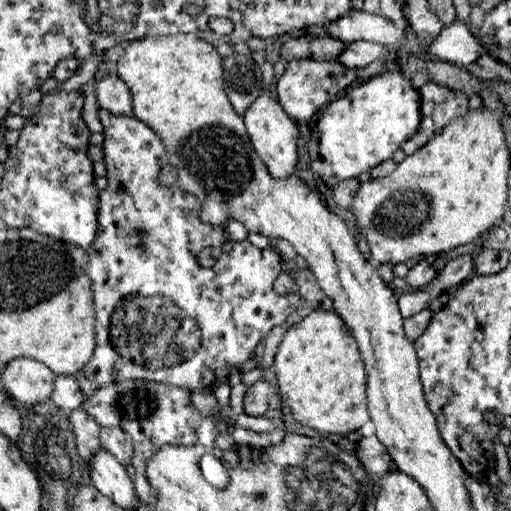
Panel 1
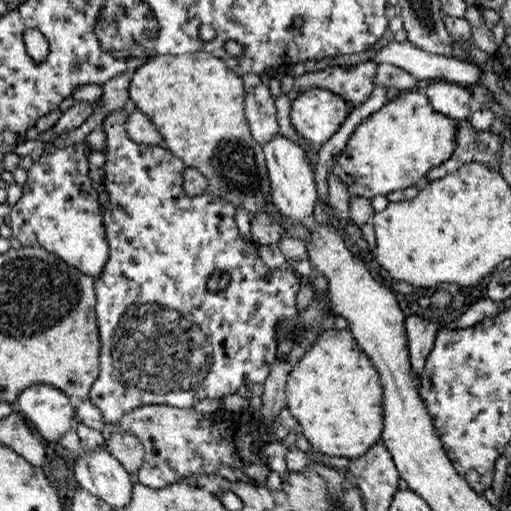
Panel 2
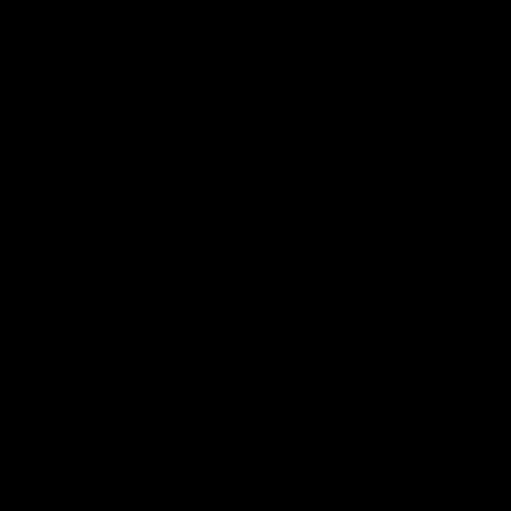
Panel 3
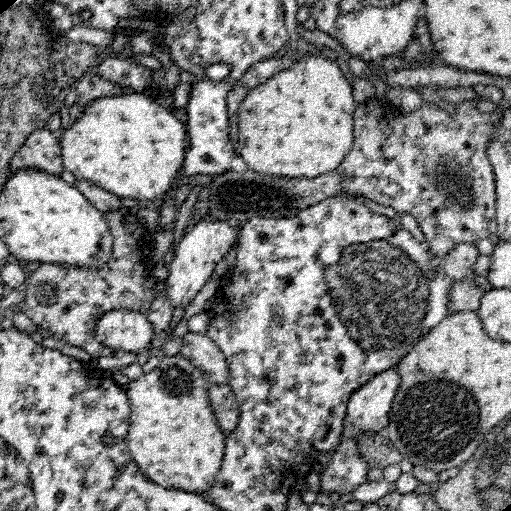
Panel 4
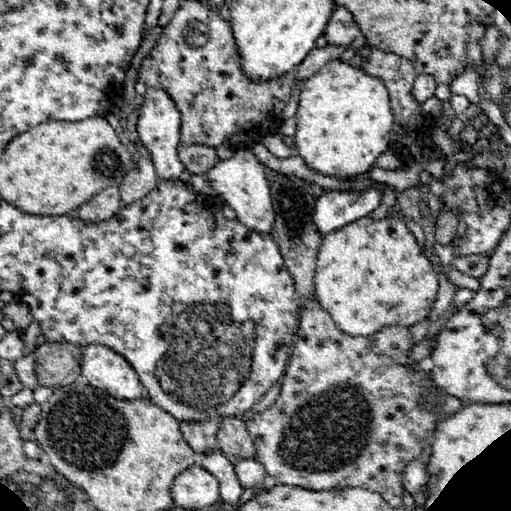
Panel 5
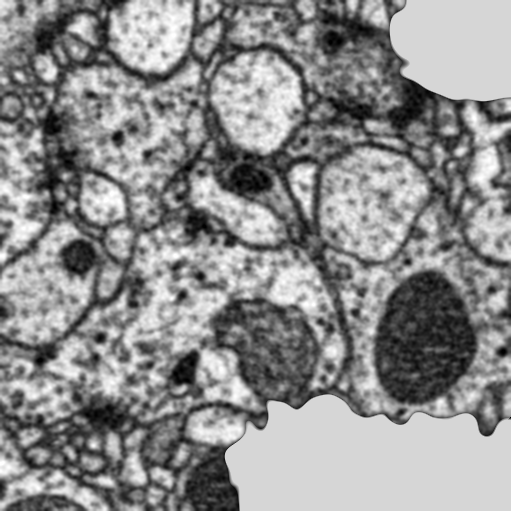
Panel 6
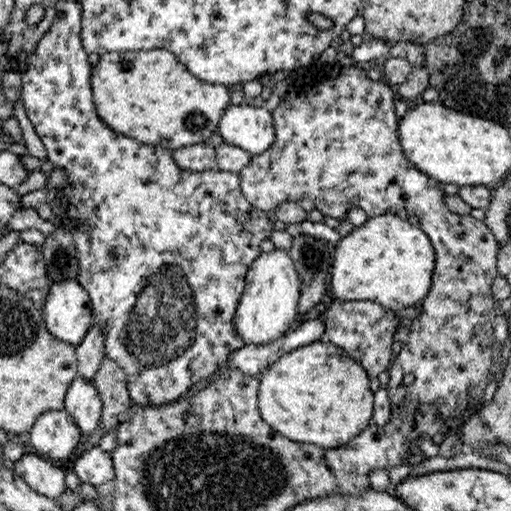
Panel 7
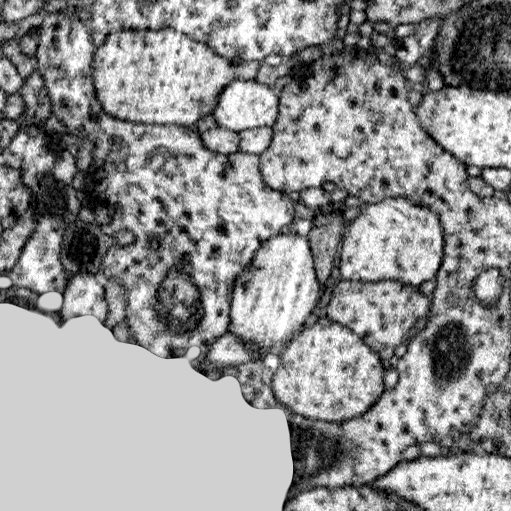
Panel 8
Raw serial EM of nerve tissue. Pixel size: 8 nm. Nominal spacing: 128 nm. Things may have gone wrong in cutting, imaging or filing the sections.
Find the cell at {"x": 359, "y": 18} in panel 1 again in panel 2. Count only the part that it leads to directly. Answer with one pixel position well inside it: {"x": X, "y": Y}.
{"x": 422, "y": 65}

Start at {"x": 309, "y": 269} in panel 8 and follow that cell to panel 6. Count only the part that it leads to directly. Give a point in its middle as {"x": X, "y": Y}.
{"x": 253, "y": 223}

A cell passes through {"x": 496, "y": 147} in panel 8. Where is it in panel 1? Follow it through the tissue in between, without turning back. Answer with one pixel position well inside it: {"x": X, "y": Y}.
{"x": 363, "y": 128}

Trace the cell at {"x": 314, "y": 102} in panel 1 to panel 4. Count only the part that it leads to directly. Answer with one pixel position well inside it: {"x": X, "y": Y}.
{"x": 123, "y": 331}

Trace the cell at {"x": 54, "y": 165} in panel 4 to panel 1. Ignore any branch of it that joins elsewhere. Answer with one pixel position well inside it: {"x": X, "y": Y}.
{"x": 441, "y": 104}

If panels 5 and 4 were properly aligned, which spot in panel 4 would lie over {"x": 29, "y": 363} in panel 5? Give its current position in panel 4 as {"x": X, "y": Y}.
{"x": 371, "y": 469}

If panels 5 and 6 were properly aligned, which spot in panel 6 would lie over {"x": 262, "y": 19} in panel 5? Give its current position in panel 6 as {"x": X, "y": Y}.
{"x": 133, "y": 49}

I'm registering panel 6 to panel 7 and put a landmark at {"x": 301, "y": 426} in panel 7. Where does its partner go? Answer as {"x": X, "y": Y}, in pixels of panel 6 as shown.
{"x": 397, "y": 225}

